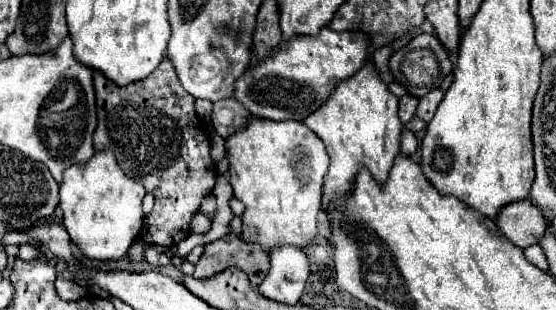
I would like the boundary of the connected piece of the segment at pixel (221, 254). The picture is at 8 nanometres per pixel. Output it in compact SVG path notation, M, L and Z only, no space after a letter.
M229 232L205 246L205 252L195 264L193 276L209 278L229 266L241 268L249 276L251 284L259 286L269 270L269 256L261 244L245 242L241 236Z

